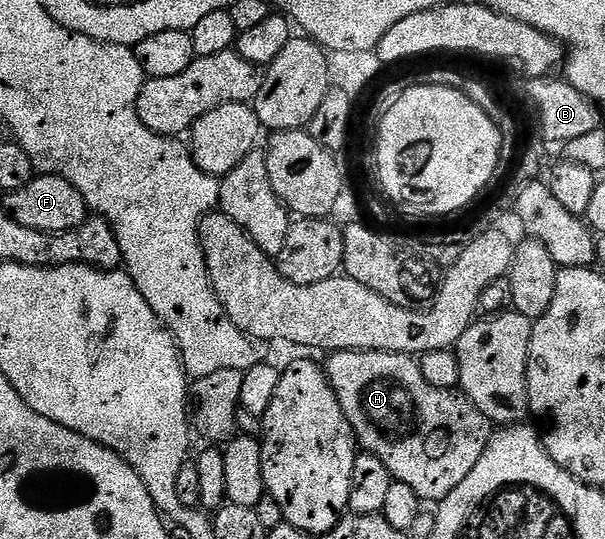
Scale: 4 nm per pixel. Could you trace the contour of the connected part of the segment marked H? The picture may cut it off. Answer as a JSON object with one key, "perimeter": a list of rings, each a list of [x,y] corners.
{"perimeter":[[[343,349],[329,354],[324,361],[326,377],[354,432],[354,439],[365,452],[376,455],[396,481],[408,483],[426,503],[437,503],[460,483],[468,471],[480,463],[484,447],[494,436],[495,426],[461,392],[432,387],[420,371],[417,360],[408,353],[385,353],[371,349]]]}

